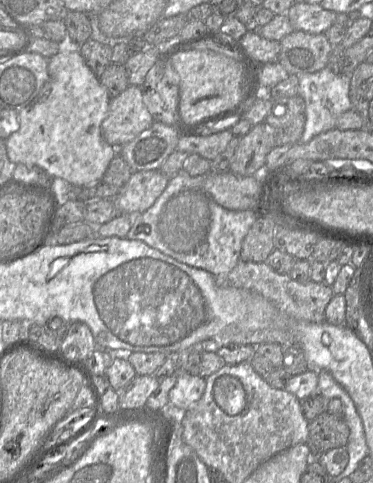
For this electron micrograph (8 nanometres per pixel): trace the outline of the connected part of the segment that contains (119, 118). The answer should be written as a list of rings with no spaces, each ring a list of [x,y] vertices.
[[[129,85],[121,94],[111,98],[102,137],[114,148],[132,141],[154,122],[143,102],[143,88]]]

